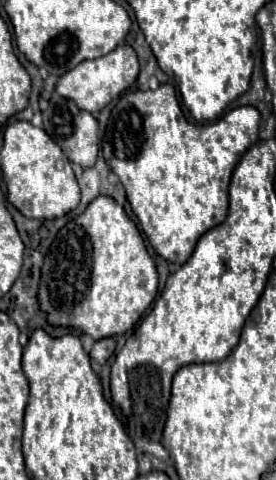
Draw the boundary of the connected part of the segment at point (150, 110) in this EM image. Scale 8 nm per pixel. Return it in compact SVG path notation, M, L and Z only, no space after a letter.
M172 84L120 96L104 132L102 152L124 184L144 234L162 258L184 264L198 238L224 222L232 170L240 156L258 142L258 126L260 112L254 106L234 108L214 122L192 124L182 114Z

